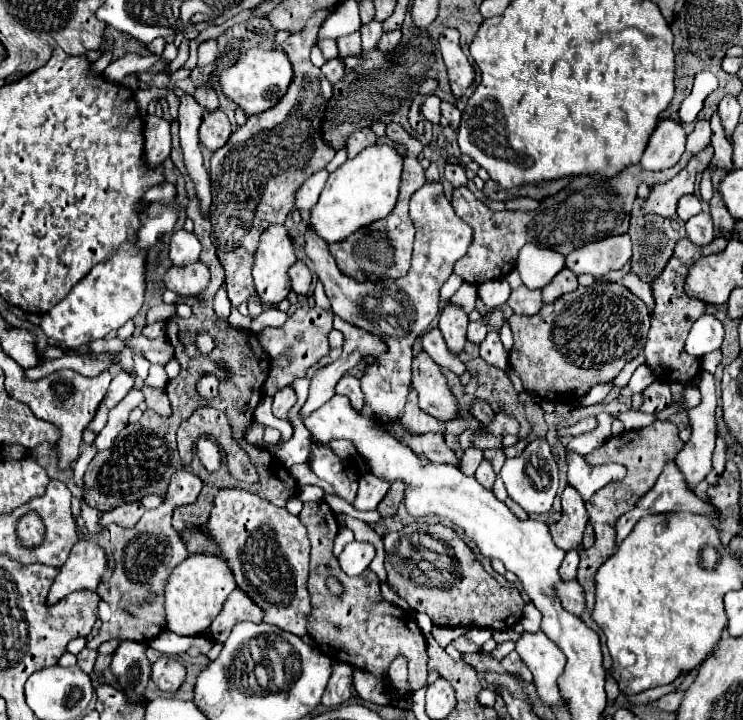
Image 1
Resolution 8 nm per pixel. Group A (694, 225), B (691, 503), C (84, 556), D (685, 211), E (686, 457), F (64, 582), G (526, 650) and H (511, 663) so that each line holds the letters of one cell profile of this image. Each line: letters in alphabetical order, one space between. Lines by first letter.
A
B
C F
D
E
G
H

